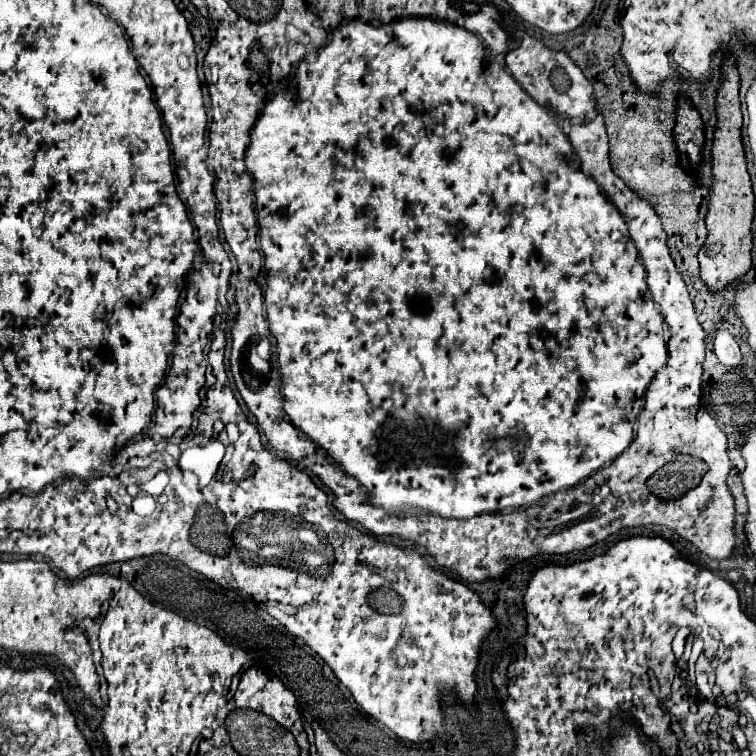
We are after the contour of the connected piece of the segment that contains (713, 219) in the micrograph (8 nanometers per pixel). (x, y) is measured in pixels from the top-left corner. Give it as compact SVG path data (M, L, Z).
M733 59L723 65L725 79L717 93L717 131L713 141L713 187L707 213L707 239L699 251L701 281L711 293L723 291L727 285L741 279L751 269L751 221L755 215L755 197L751 191L751 179L745 165L745 153L741 145L741 107L739 107L739 73Z

